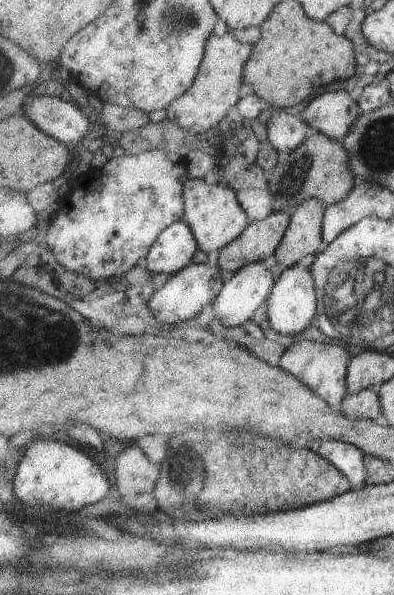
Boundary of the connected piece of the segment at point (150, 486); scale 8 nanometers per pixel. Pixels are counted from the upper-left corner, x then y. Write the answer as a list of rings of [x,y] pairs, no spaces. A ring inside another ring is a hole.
[[[137,446],[125,448],[115,458],[114,471],[116,490],[123,498],[143,493],[153,494],[160,477],[160,468]]]

